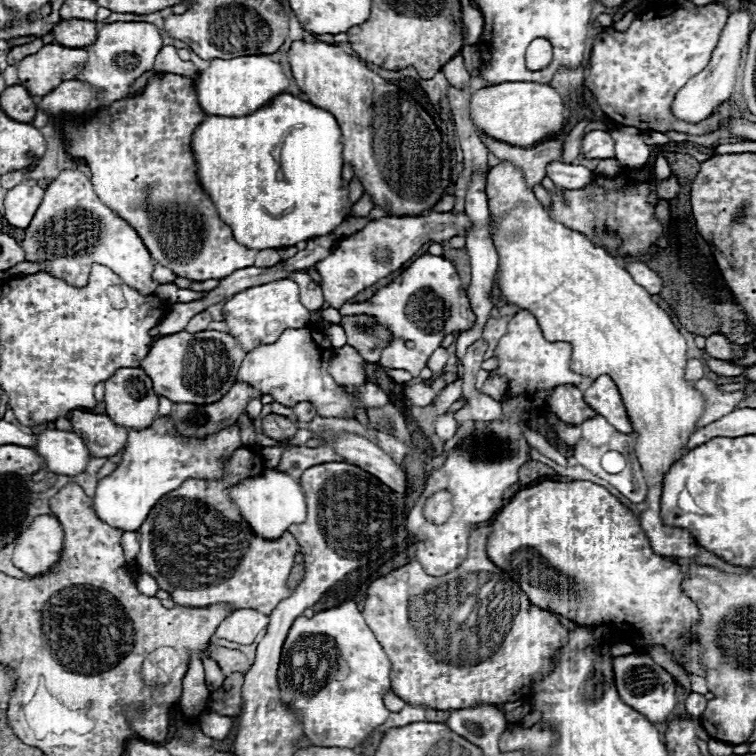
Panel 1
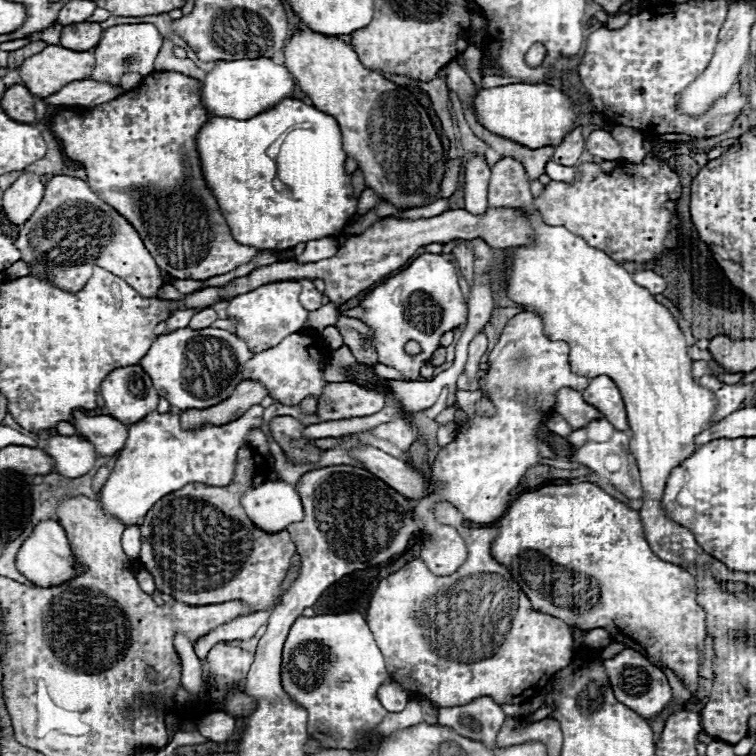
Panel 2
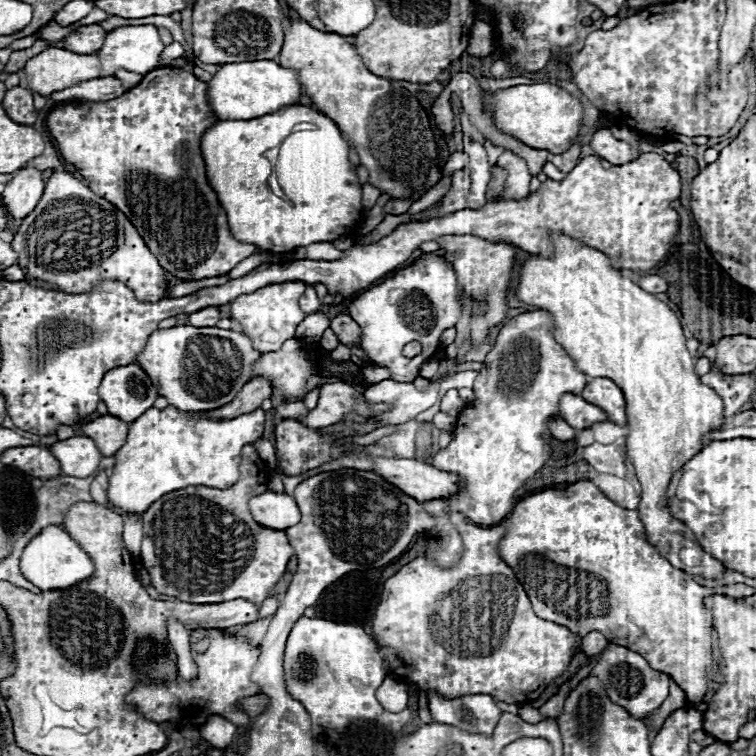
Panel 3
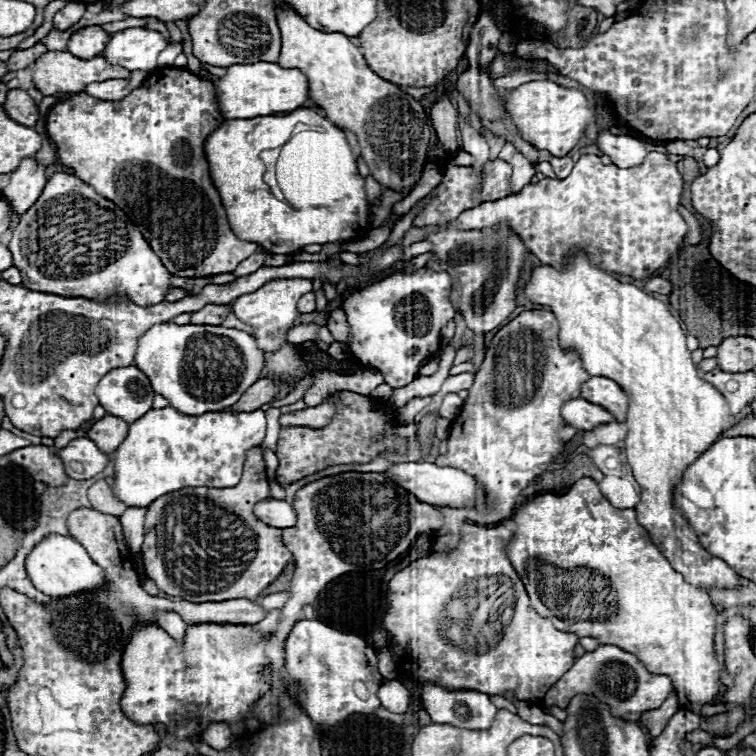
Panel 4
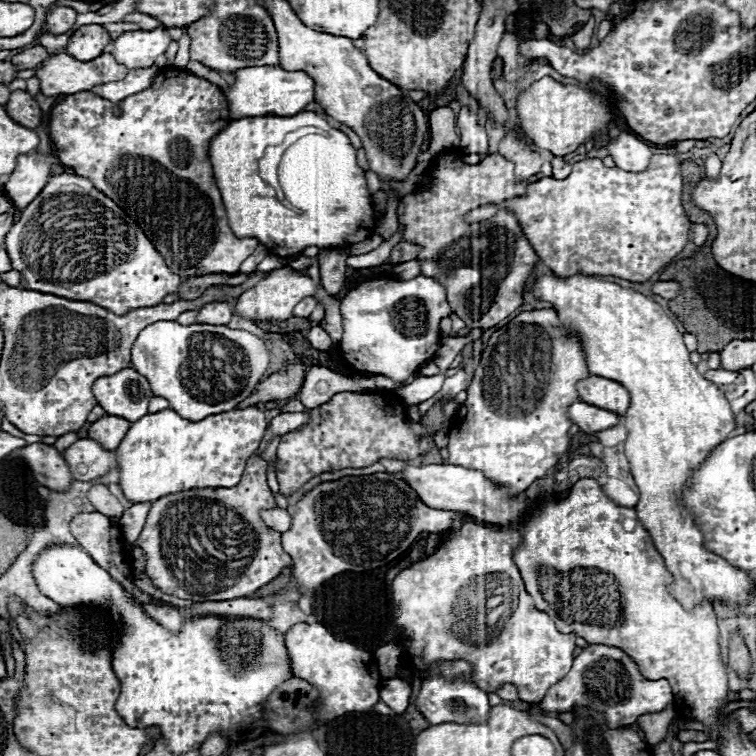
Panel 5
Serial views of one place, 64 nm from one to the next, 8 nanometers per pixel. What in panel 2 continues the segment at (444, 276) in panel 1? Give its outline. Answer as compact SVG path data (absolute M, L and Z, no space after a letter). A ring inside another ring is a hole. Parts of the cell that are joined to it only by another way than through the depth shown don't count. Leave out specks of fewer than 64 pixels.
M426 252L418 256L406 270L374 287L356 308L350 308L342 314L362 320L372 330L370 342L376 348L380 364L396 368L404 380L418 380L420 366L428 364L440 346L440 336L464 324L468 310L458 286L458 272L454 264L442 258L442 254ZM408 340L416 340L422 346L422 352L416 356L406 354L404 344Z

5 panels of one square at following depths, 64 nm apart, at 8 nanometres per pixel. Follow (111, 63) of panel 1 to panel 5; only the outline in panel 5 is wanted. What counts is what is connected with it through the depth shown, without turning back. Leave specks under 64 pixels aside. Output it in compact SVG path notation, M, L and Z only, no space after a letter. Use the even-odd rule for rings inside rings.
M166 28L136 30L116 38L110 46L110 52L128 68L148 68L168 50L170 42L172 38Z

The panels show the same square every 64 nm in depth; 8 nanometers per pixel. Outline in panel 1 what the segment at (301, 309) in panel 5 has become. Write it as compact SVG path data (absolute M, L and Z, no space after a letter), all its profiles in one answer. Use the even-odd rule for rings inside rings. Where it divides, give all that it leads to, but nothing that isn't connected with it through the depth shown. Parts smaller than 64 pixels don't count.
M292 272L288 276L290 280L294 280L300 286L300 302L310 310L320 310L324 304L324 296L322 296L322 288L306 274L306 272Z

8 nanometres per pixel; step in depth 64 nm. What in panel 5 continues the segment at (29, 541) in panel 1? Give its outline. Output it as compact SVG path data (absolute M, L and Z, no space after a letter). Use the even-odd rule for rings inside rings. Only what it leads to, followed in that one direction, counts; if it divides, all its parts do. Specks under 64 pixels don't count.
M80 546L46 548L34 562L34 578L44 596L64 608L102 608L116 628L112 670L120 682L116 712L132 728L158 726L170 754L200 750L202 742L212 734L222 734L230 744L256 740L260 722L266 722L264 704L276 686L294 678L290 656L284 646L284 634L270 628L262 620L232 616L186 616L178 634L166 630L146 616L142 606L128 594L104 568L100 568Z

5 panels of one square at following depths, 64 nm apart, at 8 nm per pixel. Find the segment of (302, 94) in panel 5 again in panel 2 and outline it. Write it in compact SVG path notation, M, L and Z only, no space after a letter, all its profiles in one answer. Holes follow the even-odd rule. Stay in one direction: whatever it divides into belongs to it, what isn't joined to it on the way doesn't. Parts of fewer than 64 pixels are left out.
M254 58L254 60L234 60L216 62L214 70L208 72L202 86L202 100L206 110L214 116L248 120L260 112L266 112L280 104L284 98L292 96L294 78L282 64L274 64L270 58Z

